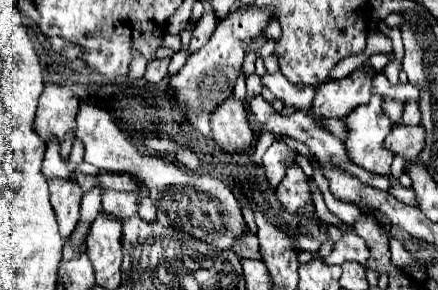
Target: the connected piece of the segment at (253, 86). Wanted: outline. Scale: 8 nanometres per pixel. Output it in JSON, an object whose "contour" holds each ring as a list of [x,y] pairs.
{"contour":[[[252,74],[252,76],[248,76],[248,78],[246,79],[247,92],[244,99],[244,102],[246,103],[245,105],[247,111],[251,112],[250,102],[255,95],[261,93],[262,88],[263,86],[261,84],[261,80],[260,78],[258,78],[258,76],[256,76],[256,74]]]}

